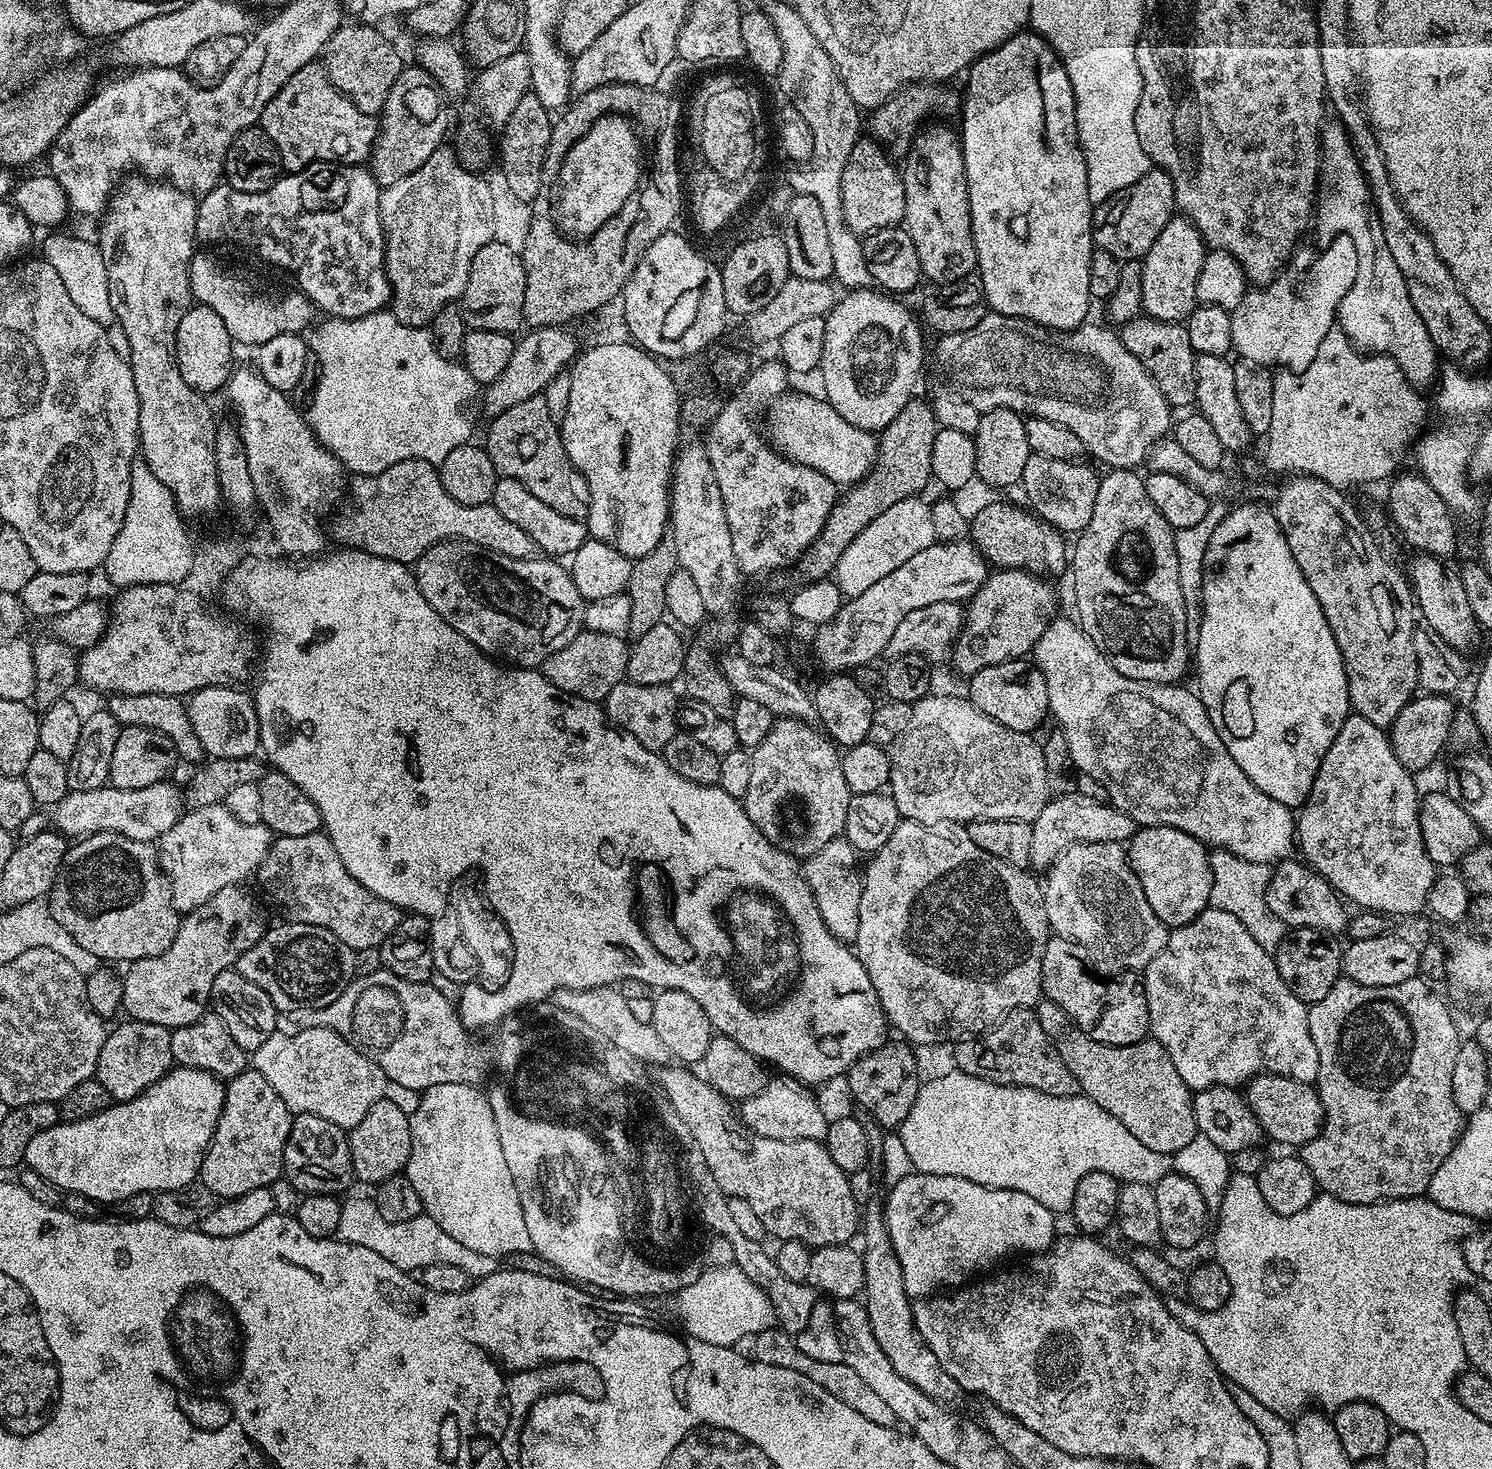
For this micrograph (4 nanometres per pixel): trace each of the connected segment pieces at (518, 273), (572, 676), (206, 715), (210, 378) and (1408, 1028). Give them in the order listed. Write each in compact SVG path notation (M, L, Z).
M499 239L491 240L470 262L470 278L466 278L466 290L462 297L464 319L472 328L516 334L525 323L524 299L526 298L526 270L524 258Z
M581 630L577 636L570 638L570 642L566 642L566 646L562 646L562 650L554 650L554 654L546 658L542 665L544 677L566 694L602 702L614 686L624 683L628 675L629 645L624 642L624 636Z
M213 686L203 688L187 697L186 707L190 726L194 726L194 734L198 734L198 742L202 742L205 757L246 758L256 756L260 746L258 730L258 714L249 693L239 692L236 686Z
M196 304L182 314L182 322L178 322L176 335L176 357L182 370L182 378L186 378L186 386L196 392L209 394L225 387L234 371L232 364L232 335L226 330L226 322L214 314L205 304Z
M1341 978L1334 982L1330 994L1322 1002L1314 1002L1308 1009L1310 1038L1314 1038L1314 1050L1318 1050L1318 1074L1314 1081L1316 1092L1324 1107L1324 1124L1320 1133L1308 1144L1299 1149L1298 1155L1304 1161L1306 1170L1314 1178L1321 1193L1338 1198L1351 1204L1379 1204L1381 1200L1405 1200L1411 1196L1423 1196L1434 1178L1434 1170L1446 1162L1450 1150L1460 1141L1462 1131L1462 1113L1454 1106L1454 1090L1450 1081L1454 1079L1454 1061L1462 1043L1462 1035L1456 1029L1456 1020L1444 1000L1435 992L1428 980L1417 978L1398 982L1398 986L1362 986L1358 982Z

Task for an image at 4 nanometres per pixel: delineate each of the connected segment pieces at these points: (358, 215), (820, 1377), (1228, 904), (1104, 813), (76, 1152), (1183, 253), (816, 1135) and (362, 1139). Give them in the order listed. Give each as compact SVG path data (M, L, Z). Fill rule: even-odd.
M311 164L300 172L288 172L281 175L272 185L260 193L242 193L221 182L210 191L199 197L196 209L196 239L201 245L216 244L219 240L225 240L228 244L237 244L248 252L253 252L260 260L289 272L296 279L295 287L303 292L312 304L313 309L324 311L323 315L338 320L353 320L362 318L371 312L383 312L389 307L392 298L392 287L388 281L388 275L384 273L384 227L380 217L380 194L382 185L372 176L367 167L354 164Z
M776 1328L762 1330L751 1341L751 1344L751 1355L755 1359L774 1366L786 1366L787 1368L798 1370L802 1374L806 1374L806 1378L818 1382L818 1386L830 1390L830 1394L834 1394L834 1398L846 1402L846 1406L850 1406L850 1410L858 1410L858 1414L862 1414L862 1418L870 1418L870 1422L878 1422L878 1426L897 1427L898 1421L894 1410L890 1410L890 1406L886 1406L886 1402L882 1402L882 1398L878 1393L870 1390L870 1386L866 1386L866 1382L862 1382L862 1378L858 1378L858 1374L850 1366L839 1364L838 1362L824 1362L818 1361L817 1358L810 1358L809 1355L800 1352L796 1348L796 1341L788 1332L777 1330Z
M1223 850L1213 851L1208 861L1212 871L1209 905L1220 911L1217 913L1238 921L1251 943L1262 946L1262 950L1275 953L1276 948L1284 941L1286 926L1282 918L1278 918L1278 914L1274 914L1270 906L1266 906L1266 890L1272 877L1272 868L1267 864L1238 858L1238 854Z
M1088 794L1075 796L1053 795L1047 806L1038 814L1036 820L1031 821L1032 833L1030 834L1030 858L1033 869L1051 868L1053 862L1062 853L1075 844L1089 844L1090 842L1127 842L1131 840L1132 833L1138 825L1128 817L1125 812L1113 808L1111 803L1103 799L1091 800ZM1104 803L1104 804L1103 804Z
M173 1067L171 1072L134 1098L109 1103L98 1114L81 1120L61 1122L50 1130L34 1134L30 1146L26 1146L24 1164L46 1178L46 1182L54 1187L85 1196L97 1205L114 1206L122 1198L130 1198L130 1194L179 1192L187 1189L192 1186L188 1184L197 1183L200 1175L204 1152L212 1141L218 1118L222 1114L224 1089L220 1077L206 1070Z
M1176 214L1170 222L1166 222L1166 230L1154 238L1154 246L1142 257L1140 269L1142 270L1142 312L1145 316L1153 316L1159 320L1187 321L1188 316L1198 306L1196 299L1196 287L1198 286L1198 274L1202 274L1202 262L1206 245L1200 236L1200 231L1193 224Z
M773 1075L754 1098L739 1105L738 1115L749 1133L775 1140L819 1140L828 1135L829 1117L811 1087L793 1076Z
M382 1099L374 1102L362 1122L348 1132L348 1145L352 1159L352 1171L357 1181L365 1180L371 1186L378 1186L391 1176L399 1176L407 1169L412 1139L410 1138L410 1116Z

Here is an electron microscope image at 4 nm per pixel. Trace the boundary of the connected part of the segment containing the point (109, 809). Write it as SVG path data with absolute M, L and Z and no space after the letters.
M172 782L142 786L142 790L105 786L98 790L69 791L68 796L55 805L54 828L68 838L83 838L95 832L121 832L126 838L156 842L166 834L166 830L170 830L170 826L174 826L174 822L180 820L185 808L185 797L184 800L180 797Z

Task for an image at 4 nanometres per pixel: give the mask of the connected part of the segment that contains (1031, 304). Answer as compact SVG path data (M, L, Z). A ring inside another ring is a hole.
M1021 30L1011 36L1005 44L1000 44L993 52L973 62L967 69L968 85L964 88L964 109L960 112L958 135L960 148L964 151L964 169L966 170L966 186L970 202L970 218L972 233L976 247L976 266L978 283L984 289L984 300L992 312L1001 312L1004 316L1017 316L1020 320L1033 320L1047 328L1055 328L1058 332L1069 332L1089 319L1088 304L1092 300L1090 294L1090 258L1094 251L1092 243L1092 213L1094 205L1090 202L1088 183L1086 182L1086 160L1080 148L1080 139L1076 133L1076 99L1070 86L1070 78L1062 66L1054 49L1041 36L1031 30Z

